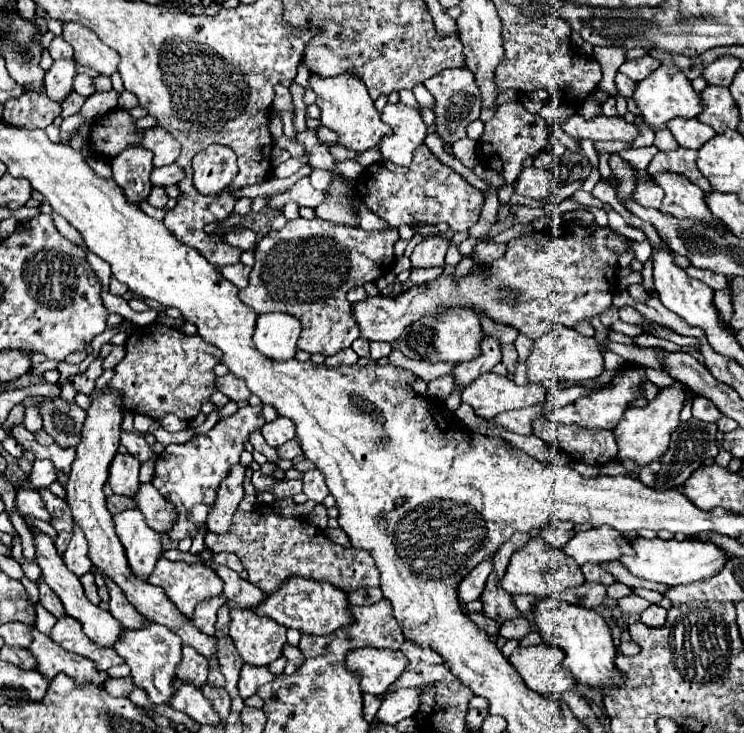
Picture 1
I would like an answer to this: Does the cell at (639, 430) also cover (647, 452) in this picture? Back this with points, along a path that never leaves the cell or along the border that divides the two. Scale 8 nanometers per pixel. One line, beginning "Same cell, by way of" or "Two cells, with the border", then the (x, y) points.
Same cell, by way of (647, 441)

